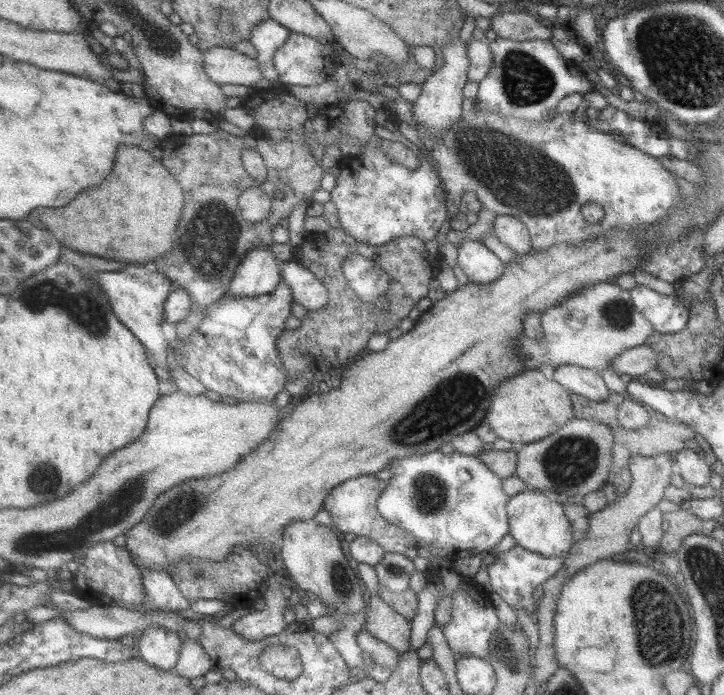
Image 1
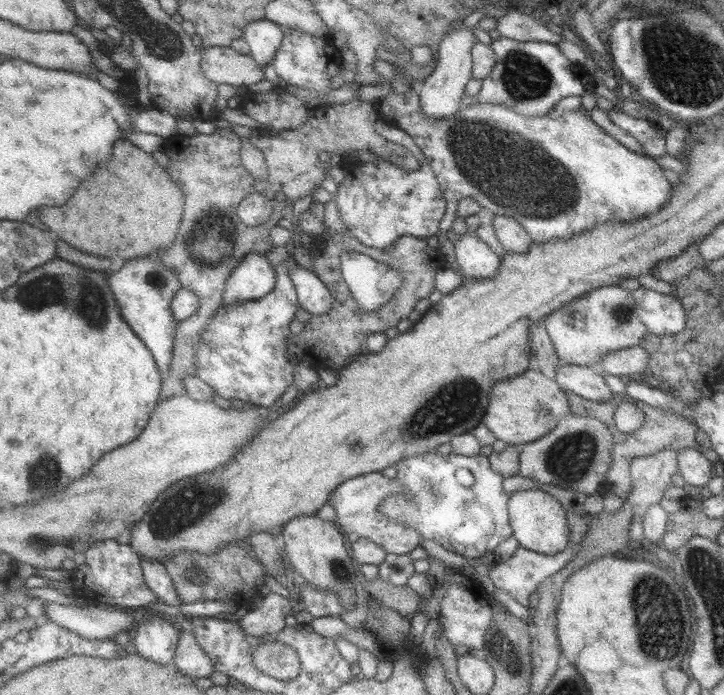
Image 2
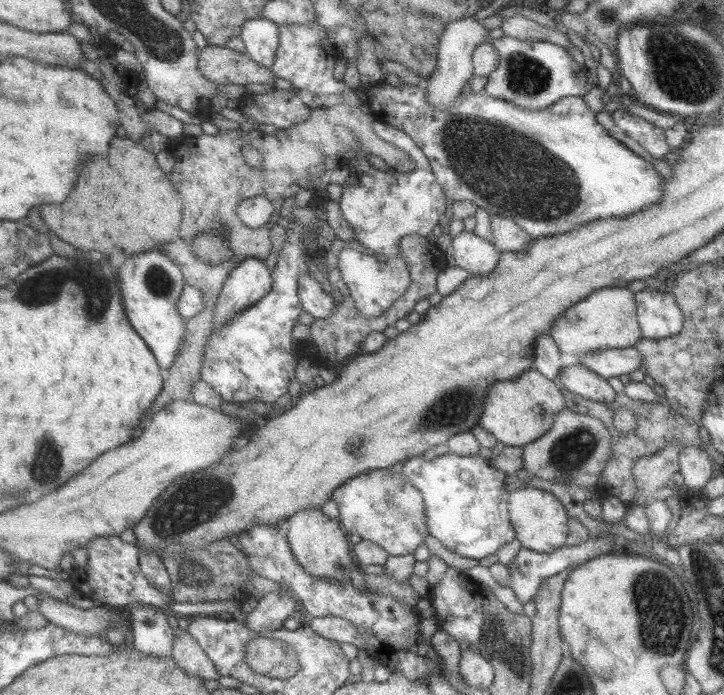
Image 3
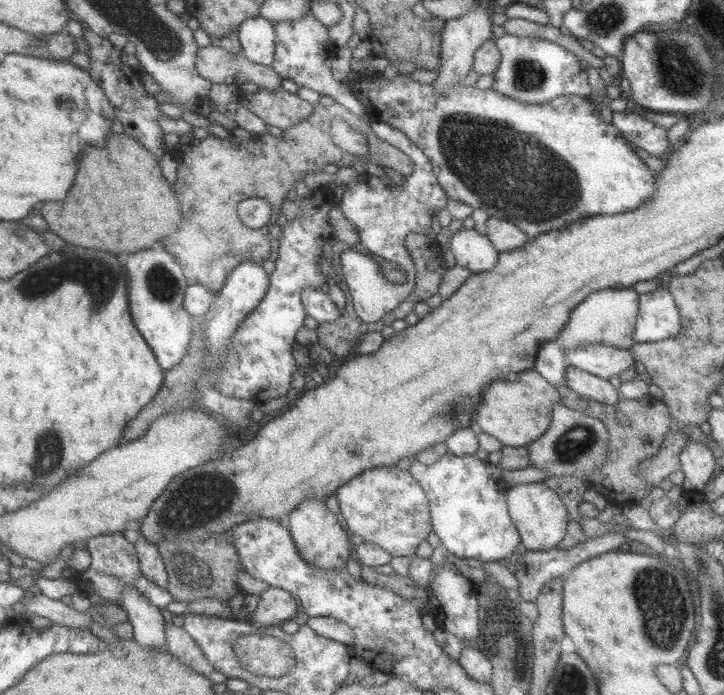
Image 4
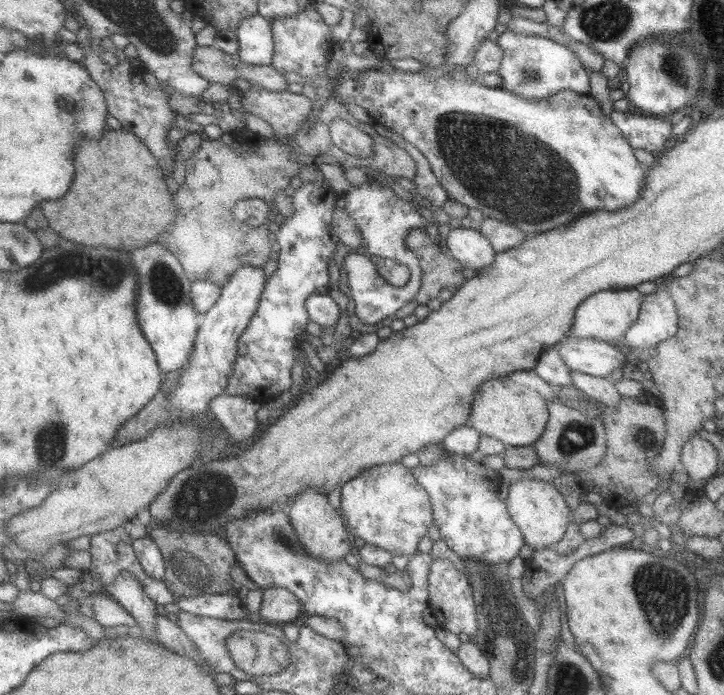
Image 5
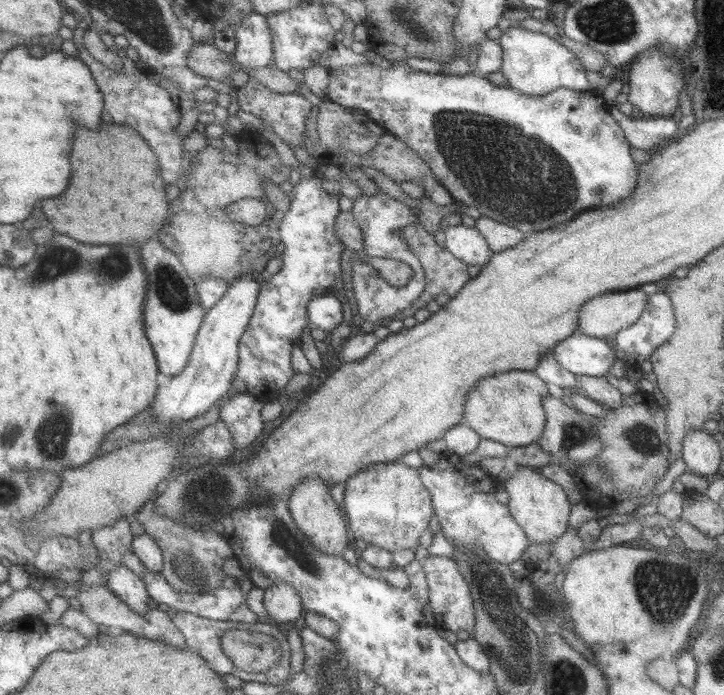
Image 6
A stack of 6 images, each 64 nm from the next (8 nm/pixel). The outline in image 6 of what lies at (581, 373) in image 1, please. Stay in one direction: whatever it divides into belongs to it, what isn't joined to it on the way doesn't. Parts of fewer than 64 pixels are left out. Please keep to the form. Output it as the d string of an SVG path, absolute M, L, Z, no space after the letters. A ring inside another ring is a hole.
M575 376L575 380L579 382L579 388L583 392L585 398L593 400L595 404L601 404L603 408L607 408L609 412L619 410L619 406L623 404L623 398L609 382L607 378L589 378L589 376Z

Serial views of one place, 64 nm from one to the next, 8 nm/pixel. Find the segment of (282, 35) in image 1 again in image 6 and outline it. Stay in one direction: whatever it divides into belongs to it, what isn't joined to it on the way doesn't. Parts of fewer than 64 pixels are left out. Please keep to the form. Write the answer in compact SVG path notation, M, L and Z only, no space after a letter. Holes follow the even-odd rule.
M253 12L247 16L241 26L237 26L239 48L235 58L241 62L243 72L269 68L269 62L275 60L275 34L267 24L267 16Z

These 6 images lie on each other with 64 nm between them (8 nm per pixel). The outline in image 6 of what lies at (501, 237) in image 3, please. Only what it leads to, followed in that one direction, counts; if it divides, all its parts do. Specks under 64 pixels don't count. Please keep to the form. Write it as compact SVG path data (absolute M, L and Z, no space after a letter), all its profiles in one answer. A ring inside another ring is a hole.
M483 216L475 222L475 228L485 236L493 254L499 254L507 248L513 248L525 238L525 234L521 230L507 226L507 224L501 224L501 222L495 222L491 218L483 218Z

